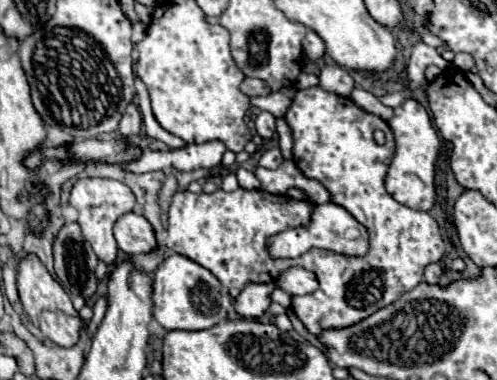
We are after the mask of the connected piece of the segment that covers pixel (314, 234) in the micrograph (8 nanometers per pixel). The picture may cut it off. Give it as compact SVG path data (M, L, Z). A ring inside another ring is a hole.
M335 203L315 205L311 211L311 217L309 217L309 225L301 225L301 227L279 233L273 239L273 243L269 243L269 253L271 253L271 257L299 257L313 247L329 249L329 251L345 253L345 255L363 255L363 253L367 253L367 229L341 205L335 205ZM353 229L359 231L359 237L349 235Z

